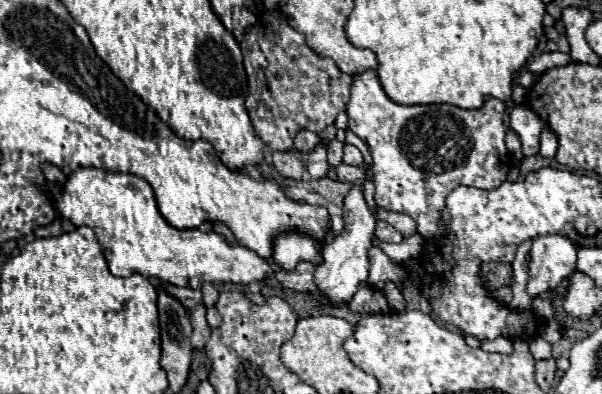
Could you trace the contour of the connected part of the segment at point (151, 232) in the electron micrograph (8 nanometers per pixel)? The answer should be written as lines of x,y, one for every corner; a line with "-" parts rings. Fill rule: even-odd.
79,168
75,170
67,182
63,184
63,194
55,184
47,184
49,192
55,196
55,208
59,216
69,218
75,226
89,226
95,230
95,236
105,252
109,270
113,276
131,276
131,274
141,274
145,278
159,278
163,282
171,282
173,286
191,286
193,290
201,288
201,284
211,282
223,282
223,284
261,284
267,278
271,278
275,272
281,268
285,272
291,272
299,262
311,262
311,264
321,264
321,248
325,240
317,240
309,234
291,230
291,232
281,232
273,238
273,254
271,258
261,258
249,248
241,244
229,244
221,234
217,232
201,232
199,228
189,228
189,230
177,230
173,228
157,210
155,194
153,188
149,186
147,180
133,176
133,174
119,174
119,172
107,172
107,170
97,170
97,168

